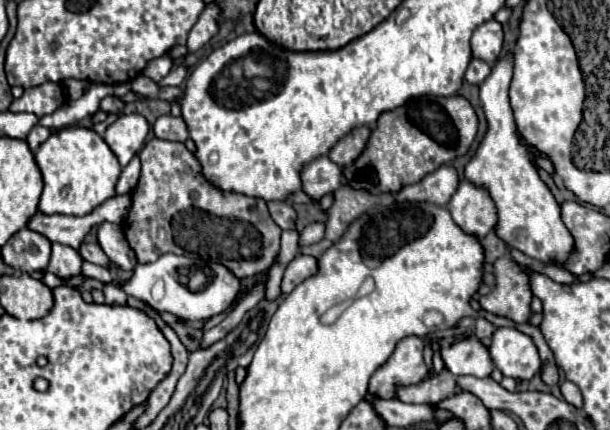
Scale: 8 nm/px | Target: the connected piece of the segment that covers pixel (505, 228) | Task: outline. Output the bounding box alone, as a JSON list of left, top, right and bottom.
[464,53,574,263]

